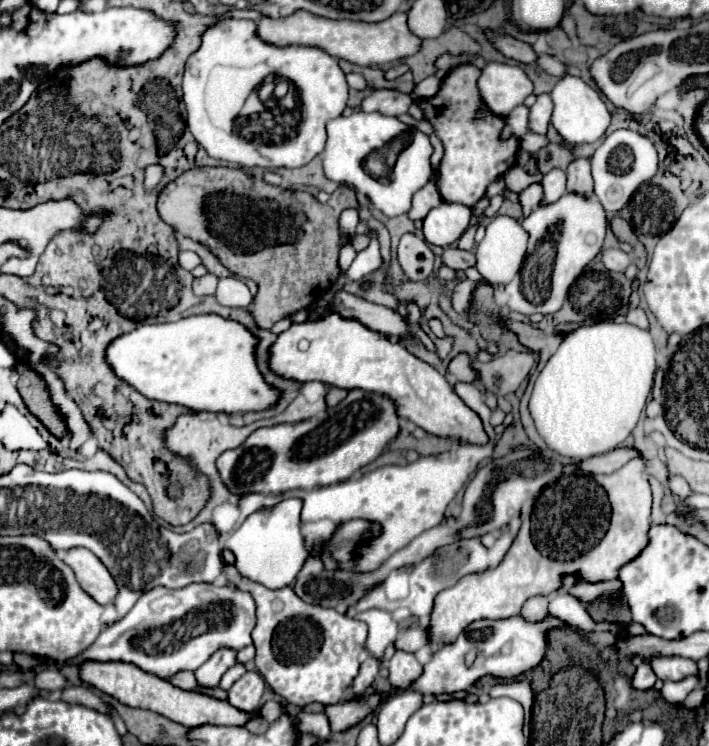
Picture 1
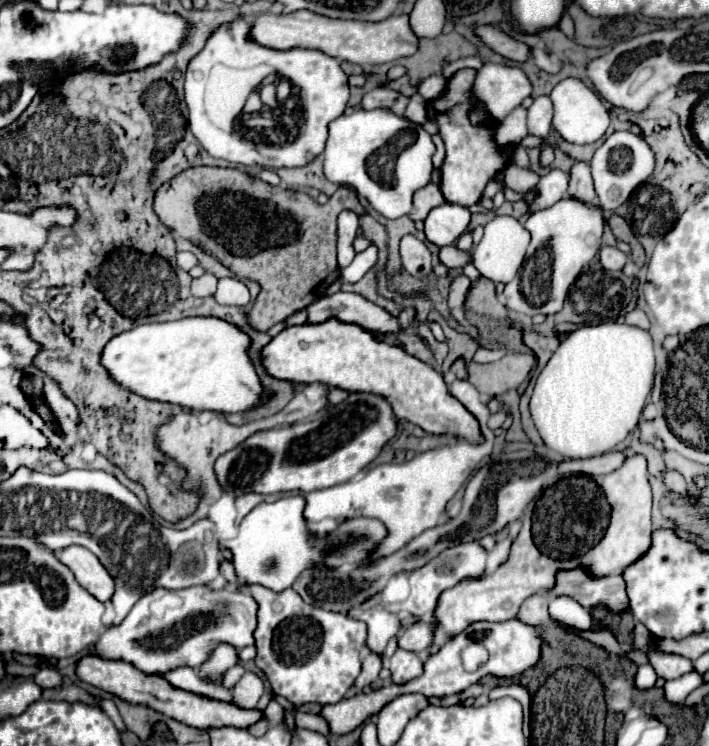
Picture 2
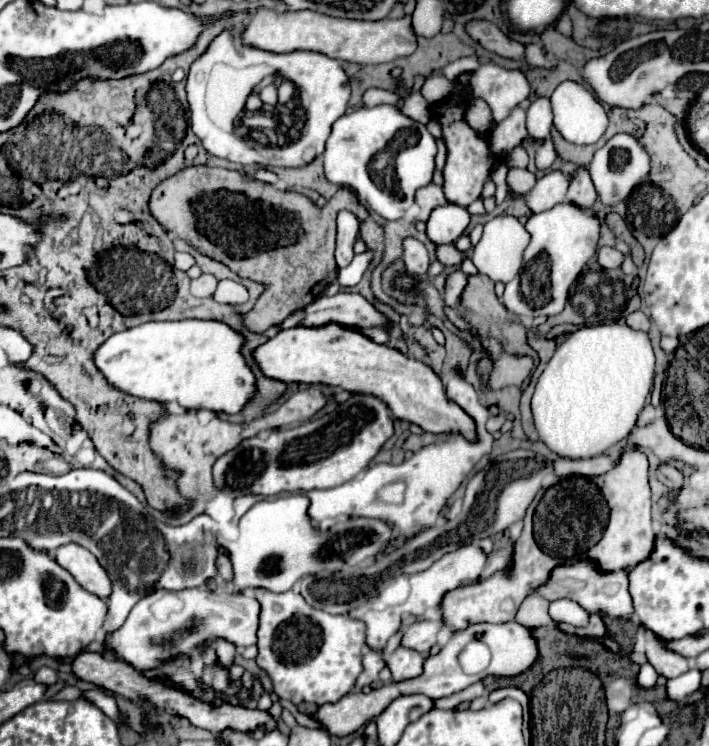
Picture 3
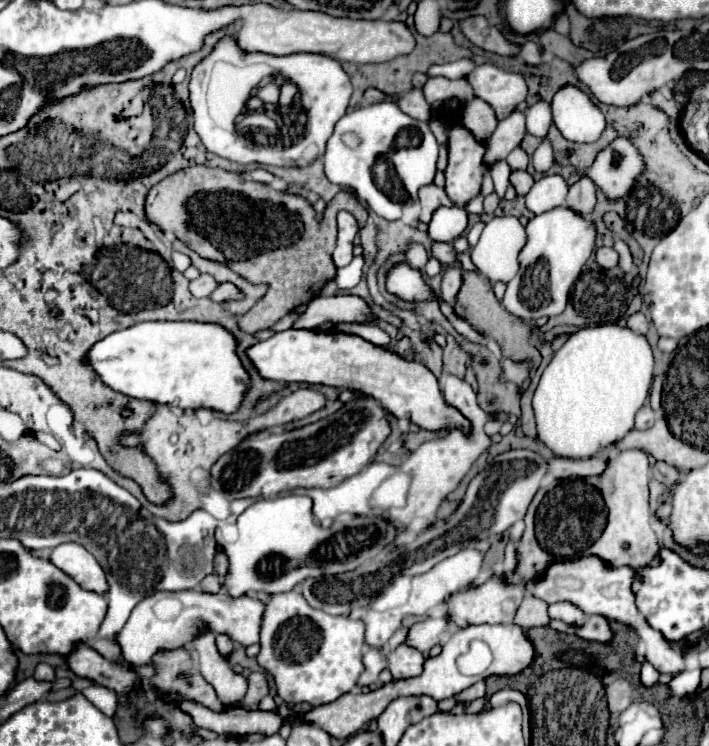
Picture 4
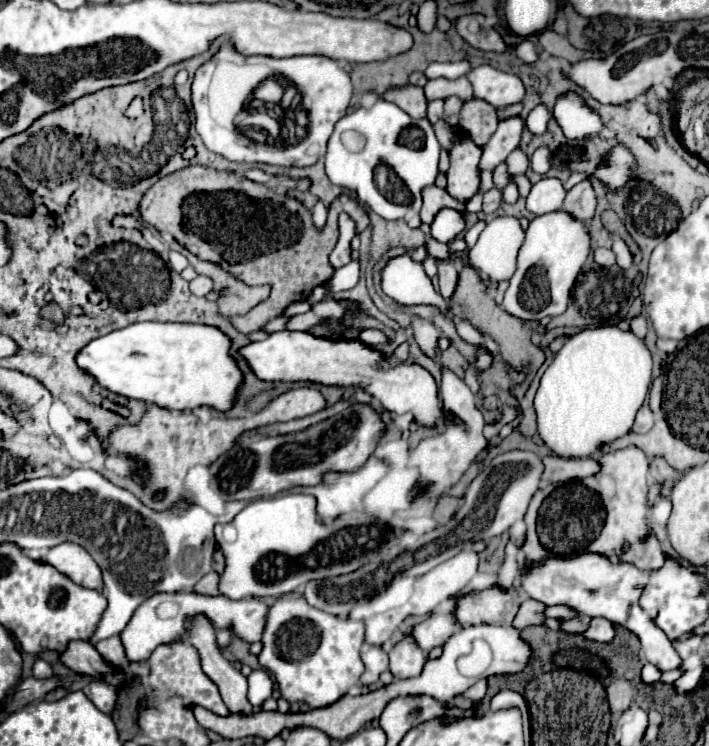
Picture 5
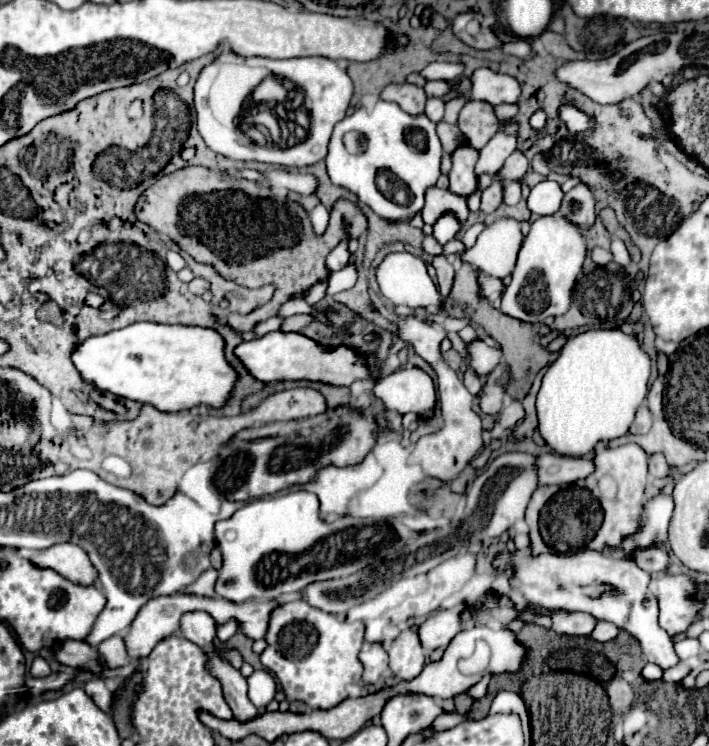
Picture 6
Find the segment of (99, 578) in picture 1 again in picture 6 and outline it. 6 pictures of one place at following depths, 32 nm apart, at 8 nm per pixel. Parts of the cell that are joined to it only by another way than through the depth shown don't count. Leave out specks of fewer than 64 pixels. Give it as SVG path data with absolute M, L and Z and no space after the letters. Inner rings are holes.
M54 544L36 556L28 558L34 566L38 568L50 568L58 572L60 576L72 580L74 584L94 584L96 578L96 568L92 568L92 562L88 556L84 556L84 550L76 544Z

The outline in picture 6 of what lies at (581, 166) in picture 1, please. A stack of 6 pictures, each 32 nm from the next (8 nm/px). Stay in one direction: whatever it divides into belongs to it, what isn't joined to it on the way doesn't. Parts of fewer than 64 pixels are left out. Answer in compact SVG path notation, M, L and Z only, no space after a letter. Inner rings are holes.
M586 184L574 186L562 200L562 206L558 210L562 218L566 218L570 224L576 224L580 228L594 226L596 210L594 210L594 198Z

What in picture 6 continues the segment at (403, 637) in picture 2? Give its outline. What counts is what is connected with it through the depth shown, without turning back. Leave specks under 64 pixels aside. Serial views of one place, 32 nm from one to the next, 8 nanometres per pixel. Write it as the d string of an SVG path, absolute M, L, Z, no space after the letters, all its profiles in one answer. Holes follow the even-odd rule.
M480 596L478 600L474 602L464 602L464 604L458 604L456 608L450 608L450 610L440 610L436 614L432 614L420 628L418 628L418 636L420 636L420 642L424 648L430 648L430 650L436 650L436 648L446 648L450 644L450 640L464 630L464 620L460 618L460 614L466 610L466 608L480 608L484 602L484 596Z

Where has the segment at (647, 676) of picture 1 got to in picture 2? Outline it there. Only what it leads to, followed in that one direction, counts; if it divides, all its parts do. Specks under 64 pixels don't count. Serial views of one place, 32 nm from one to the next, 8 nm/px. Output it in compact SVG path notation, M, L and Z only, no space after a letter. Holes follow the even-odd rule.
M642 664L638 668L638 674L636 674L636 688L640 690L646 690L646 688L652 688L656 684L656 672L650 664Z

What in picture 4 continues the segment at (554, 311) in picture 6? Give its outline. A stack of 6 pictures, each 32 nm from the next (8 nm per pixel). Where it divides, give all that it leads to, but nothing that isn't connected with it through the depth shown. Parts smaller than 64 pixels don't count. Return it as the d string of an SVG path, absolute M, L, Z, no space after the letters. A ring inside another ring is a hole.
M560 206L534 216L526 226L526 234L528 240L520 252L520 270L508 282L502 306L522 320L558 316L568 304L570 288L580 276L582 266L594 254L594 224L588 218L576 216L576 212Z

